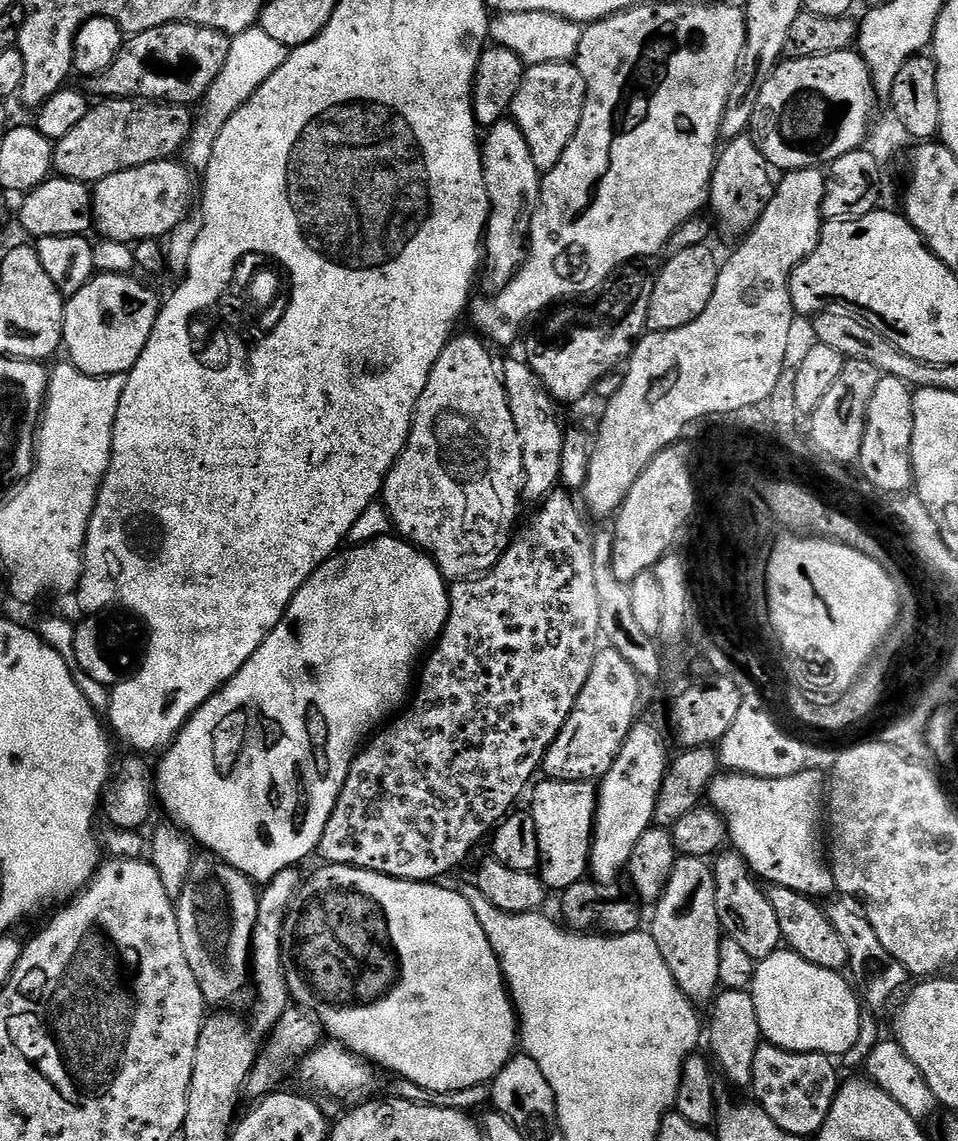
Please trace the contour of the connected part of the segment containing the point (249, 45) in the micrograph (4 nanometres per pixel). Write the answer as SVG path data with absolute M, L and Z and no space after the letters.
M258 26L233 37L226 65L222 66L222 70L208 88L206 95L208 105L195 117L188 142L182 149L182 156L185 156L183 159L189 169L203 170L210 166L214 142L218 142L218 134L222 134L222 126L226 126L232 115L260 89L262 82L266 82L266 78L270 78L270 74L274 74L274 70L282 66L289 51Z

